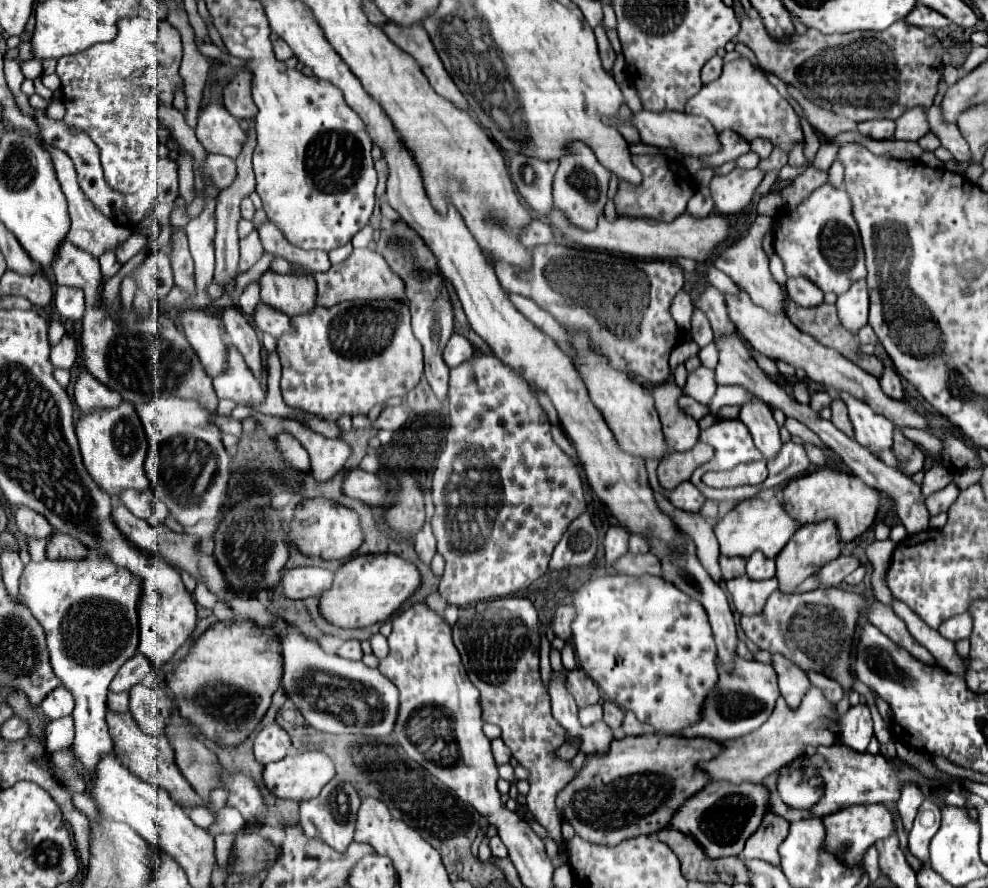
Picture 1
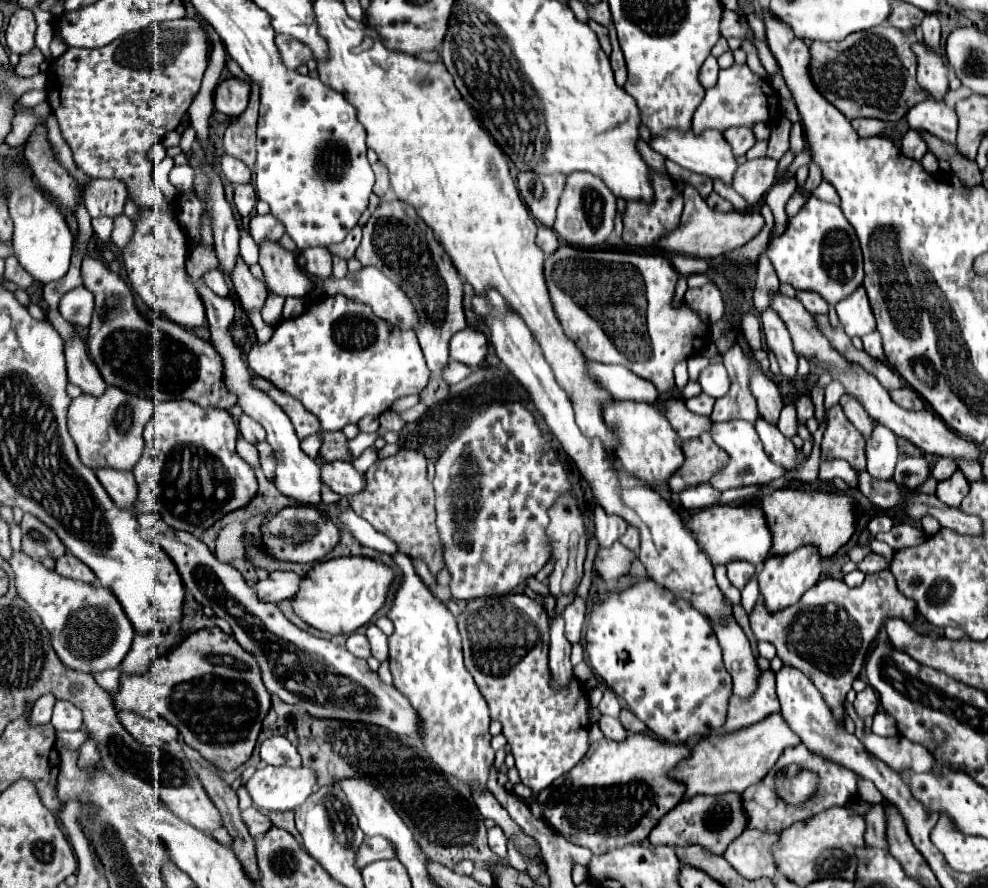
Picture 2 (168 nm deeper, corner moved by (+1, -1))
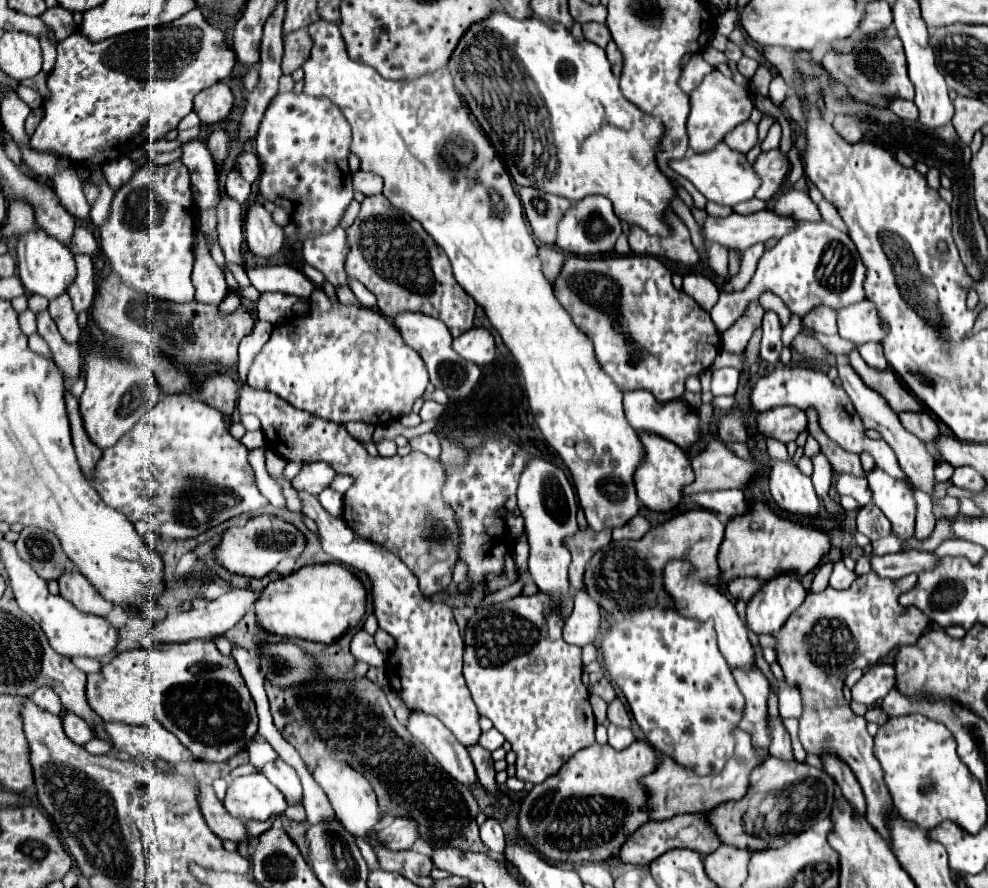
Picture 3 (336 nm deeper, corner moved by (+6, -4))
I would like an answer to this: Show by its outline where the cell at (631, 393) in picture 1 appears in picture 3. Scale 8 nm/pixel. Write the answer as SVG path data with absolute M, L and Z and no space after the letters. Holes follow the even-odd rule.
M643 432L639 436L643 440L647 456L645 456L645 464L635 472L637 496L645 508L649 508L653 512L669 512L679 506L679 502L683 498L683 488L695 480L689 456L677 444L671 444L669 440L661 438L661 436L643 434Z

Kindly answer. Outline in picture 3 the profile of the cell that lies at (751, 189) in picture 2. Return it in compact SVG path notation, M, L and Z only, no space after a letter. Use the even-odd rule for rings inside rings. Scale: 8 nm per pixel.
M775 148L775 150L763 152L753 166L755 166L755 172L759 172L759 176L763 180L763 184L757 192L757 198L771 200L771 196L775 196L781 190L783 182L787 180L789 158L779 148Z

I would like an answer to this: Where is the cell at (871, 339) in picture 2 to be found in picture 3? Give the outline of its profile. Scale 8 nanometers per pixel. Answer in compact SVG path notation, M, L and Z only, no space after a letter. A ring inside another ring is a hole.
M863 344L863 348L859 348L859 354L869 366L873 366L877 370L887 370L887 360L883 356L881 344Z

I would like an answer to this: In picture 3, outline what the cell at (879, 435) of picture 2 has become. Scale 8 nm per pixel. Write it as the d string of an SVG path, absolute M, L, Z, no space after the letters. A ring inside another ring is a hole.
M875 468L867 476L873 492L873 502L883 510L883 514L891 522L891 534L907 540L915 534L915 512L917 502L913 496L913 488L905 480L891 478L881 468Z

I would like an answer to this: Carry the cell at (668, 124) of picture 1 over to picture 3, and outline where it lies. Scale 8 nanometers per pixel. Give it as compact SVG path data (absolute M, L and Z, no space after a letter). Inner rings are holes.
M725 142L717 144L711 152L707 154L693 154L691 158L683 158L683 160L671 160L671 168L693 182L693 186L709 200L721 206L735 206L737 202L745 202L751 200L755 196L755 192L759 190L761 178L757 176L757 172L753 170L753 164L747 162L747 156L741 152L735 152L731 148L727 148Z

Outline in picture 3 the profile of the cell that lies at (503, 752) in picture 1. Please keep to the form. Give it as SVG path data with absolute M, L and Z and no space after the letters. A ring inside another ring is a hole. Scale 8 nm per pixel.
M491 728L491 730L487 730L487 732L481 732L481 736L479 736L479 744L483 746L483 748L487 748L487 750L497 750L499 746L503 746L503 742L505 742L505 738L501 736L501 732L499 730L495 730L495 728Z

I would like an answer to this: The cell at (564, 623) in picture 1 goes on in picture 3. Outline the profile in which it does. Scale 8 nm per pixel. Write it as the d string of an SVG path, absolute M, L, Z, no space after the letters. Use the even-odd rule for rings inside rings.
M583 590L575 594L575 608L565 622L563 640L567 644L585 646L597 640L601 632L601 608Z

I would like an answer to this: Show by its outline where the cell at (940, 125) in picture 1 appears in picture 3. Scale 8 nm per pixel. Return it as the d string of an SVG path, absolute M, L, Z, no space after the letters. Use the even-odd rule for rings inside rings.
M897 98L889 102L889 108L899 116L899 118L907 118L907 120L917 120L917 108L913 102Z

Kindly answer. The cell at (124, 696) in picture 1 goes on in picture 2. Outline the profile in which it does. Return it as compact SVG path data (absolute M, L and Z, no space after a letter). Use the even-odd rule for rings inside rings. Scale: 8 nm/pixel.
M110 669L110 671L104 671L104 673L98 673L96 677L96 683L106 689L110 695L116 693L118 685L120 685L120 669Z

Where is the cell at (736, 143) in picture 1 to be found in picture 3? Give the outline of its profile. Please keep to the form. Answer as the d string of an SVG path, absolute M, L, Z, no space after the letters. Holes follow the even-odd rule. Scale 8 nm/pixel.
M751 120L739 124L739 128L735 128L735 132L727 134L725 144L737 152L747 154L757 144L757 124L753 124Z

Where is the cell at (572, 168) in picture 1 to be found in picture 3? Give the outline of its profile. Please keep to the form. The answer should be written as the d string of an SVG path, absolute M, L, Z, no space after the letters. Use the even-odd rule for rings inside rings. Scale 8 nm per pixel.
M587 196L573 204L573 208L563 216L559 222L559 234L557 234L557 248L561 248L567 254L575 256L595 256L605 254L615 248L617 238L621 236L621 220L615 216L613 206L603 196Z

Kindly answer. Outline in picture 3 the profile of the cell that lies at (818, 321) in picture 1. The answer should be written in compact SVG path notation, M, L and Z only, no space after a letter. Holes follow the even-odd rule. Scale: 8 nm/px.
M851 352L849 354L849 362L853 366L853 370L859 374L859 378L875 392L879 392L885 402L891 406L893 412L917 412L923 410L921 402L901 384L901 380L897 378L895 372L891 372L891 368L879 372L871 366L867 366L863 362L863 358L859 356L859 352Z

